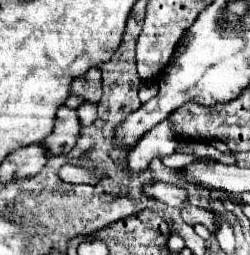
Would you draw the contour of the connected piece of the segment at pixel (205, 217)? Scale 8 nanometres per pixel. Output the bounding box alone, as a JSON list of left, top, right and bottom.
[182,206,214,230]

